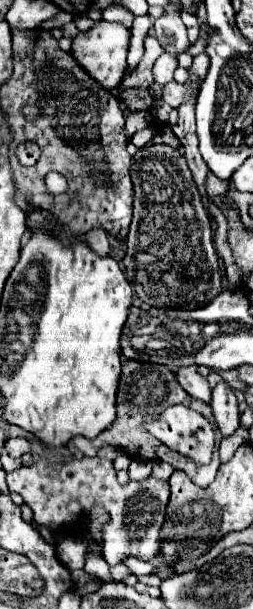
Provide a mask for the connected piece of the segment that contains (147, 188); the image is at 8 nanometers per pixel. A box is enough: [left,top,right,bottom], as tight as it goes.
[123,143,223,309]

